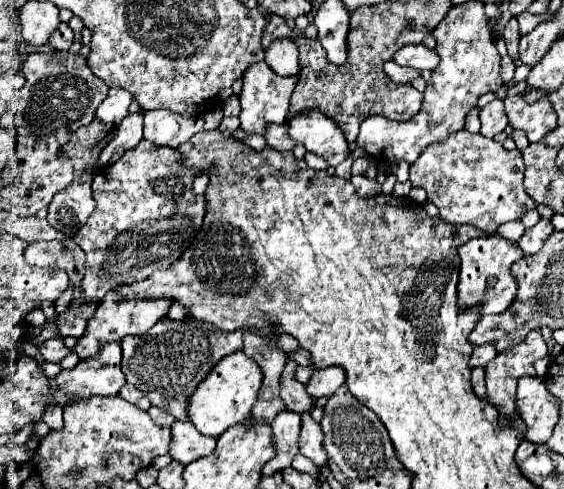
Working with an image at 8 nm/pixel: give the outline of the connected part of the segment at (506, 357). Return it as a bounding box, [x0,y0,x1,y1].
[485,330,547,426]

